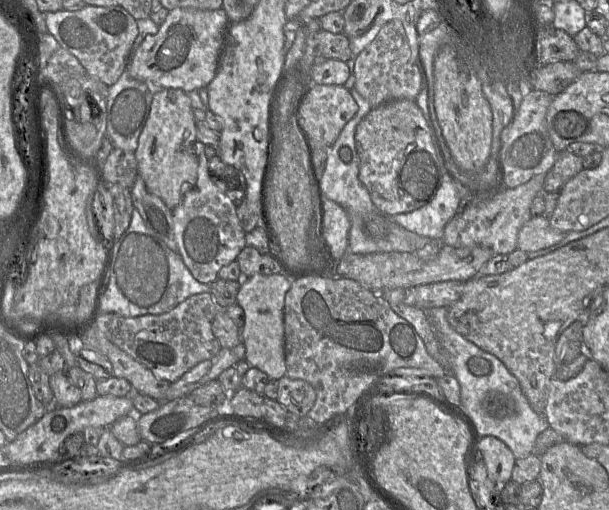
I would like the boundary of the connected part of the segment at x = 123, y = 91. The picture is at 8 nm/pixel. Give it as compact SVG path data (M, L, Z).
M125 69L120 78L109 87L106 135L111 138L114 148L130 152L136 151L139 136L150 112L153 96L163 89L165 88L158 84L133 79L127 69Z

